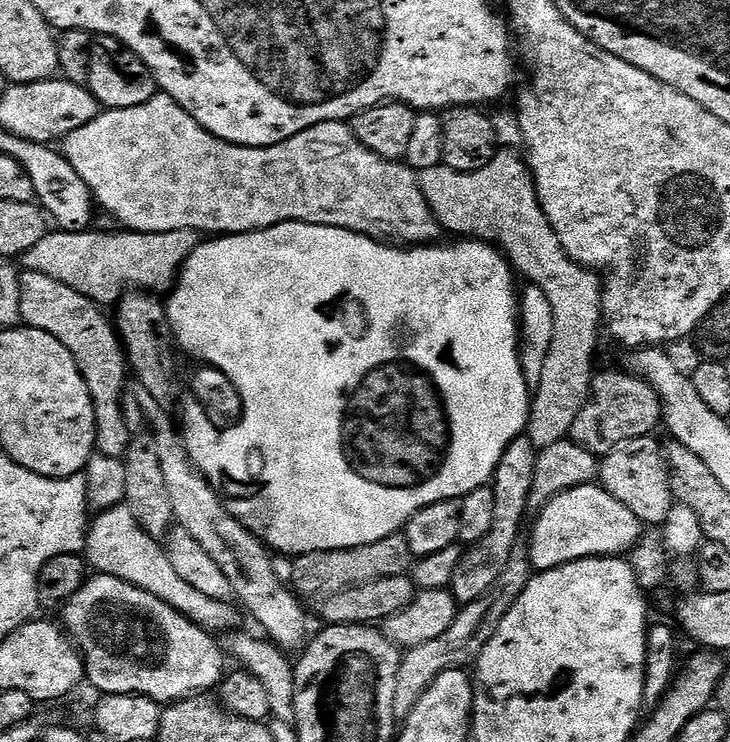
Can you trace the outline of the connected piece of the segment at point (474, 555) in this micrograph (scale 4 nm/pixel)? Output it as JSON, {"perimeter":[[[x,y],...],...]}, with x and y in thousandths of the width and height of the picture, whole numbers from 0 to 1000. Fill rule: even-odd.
{"perimeter":[[[714,585],[704,596],[699,596],[699,601],[693,601],[693,612],[688,612],[682,623],[671,648],[677,660],[677,709],[671,709],[671,720],[666,720],[666,725],[637,743],[616,788],[618,801],[630,817],[660,806],[660,801],[671,796],[677,784],[682,784],[688,768],[693,768],[693,757],[699,757],[699,752],[710,741],[707,730],[712,725],[712,709],[718,704],[718,694],[725,694],[726,690],[723,673],[726,654],[732,651],[736,608],[722,585]]]}

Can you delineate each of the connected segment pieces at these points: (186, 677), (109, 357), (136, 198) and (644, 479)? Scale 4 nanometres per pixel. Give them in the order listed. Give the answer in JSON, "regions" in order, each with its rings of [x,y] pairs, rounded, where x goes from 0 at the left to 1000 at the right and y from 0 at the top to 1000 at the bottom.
{"regions":[[[[136,774],[122,775],[121,782],[112,790],[112,795],[107,795],[107,801],[101,801],[101,806],[89,809],[85,815],[88,823],[88,836],[85,834],[85,845],[95,857],[99,858],[100,868],[110,875],[115,887],[115,908],[119,920],[127,922],[137,935],[189,935],[199,938],[207,943],[214,943],[219,950],[229,951],[244,943],[255,943],[267,941],[275,935],[285,935],[300,923],[301,918],[310,910],[310,899],[307,900],[307,884],[301,880],[301,873],[296,869],[297,858],[285,848],[271,841],[263,840],[256,830],[251,830],[242,819],[233,818],[227,811],[222,811],[211,801],[205,801],[200,795],[195,795],[189,790],[184,790],[178,784],[167,784],[167,779],[156,779],[155,776],[138,776]]],[[[29,365],[27,395],[29,433],[37,441],[74,450],[74,456],[79,456],[79,461],[96,472],[101,488],[107,488],[107,499],[123,526],[126,544],[132,549],[132,609],[151,617],[174,616],[184,582],[170,573],[164,532],[170,528],[170,516],[178,512],[178,497],[155,433],[142,427],[144,416],[130,404],[85,380],[74,380],[74,375],[63,375],[63,369]]],[[[216,127],[205,132],[205,137],[195,137],[195,143],[178,143],[177,146],[151,146],[138,150],[137,158],[107,175],[101,175],[92,190],[93,199],[86,201],[88,212],[107,229],[112,245],[126,257],[130,274],[137,275],[153,291],[181,291],[179,311],[184,313],[232,313],[233,310],[266,310],[275,315],[311,315],[323,318],[327,313],[352,313],[360,307],[368,307],[377,302],[390,302],[399,296],[407,296],[415,302],[440,302],[441,305],[458,305],[468,310],[489,313],[504,318],[508,323],[519,323],[538,332],[586,332],[605,318],[601,298],[595,294],[589,278],[575,255],[574,236],[558,221],[545,216],[530,216],[512,202],[501,202],[496,191],[482,179],[475,166],[464,162],[441,164],[436,170],[425,170],[414,175],[414,181],[403,181],[403,186],[392,186],[392,191],[381,191],[368,199],[338,199],[310,191],[293,181],[288,181],[273,167],[238,132]]],[[[893,588],[868,590],[863,596],[852,596],[852,601],[841,601],[841,606],[836,606],[833,613],[822,620],[819,647],[830,662],[847,671],[847,677],[852,677],[852,682],[858,682],[877,699],[878,708],[908,708],[910,699],[918,693],[923,678],[923,654],[915,629],[915,616],[910,612],[910,598]]]]}

